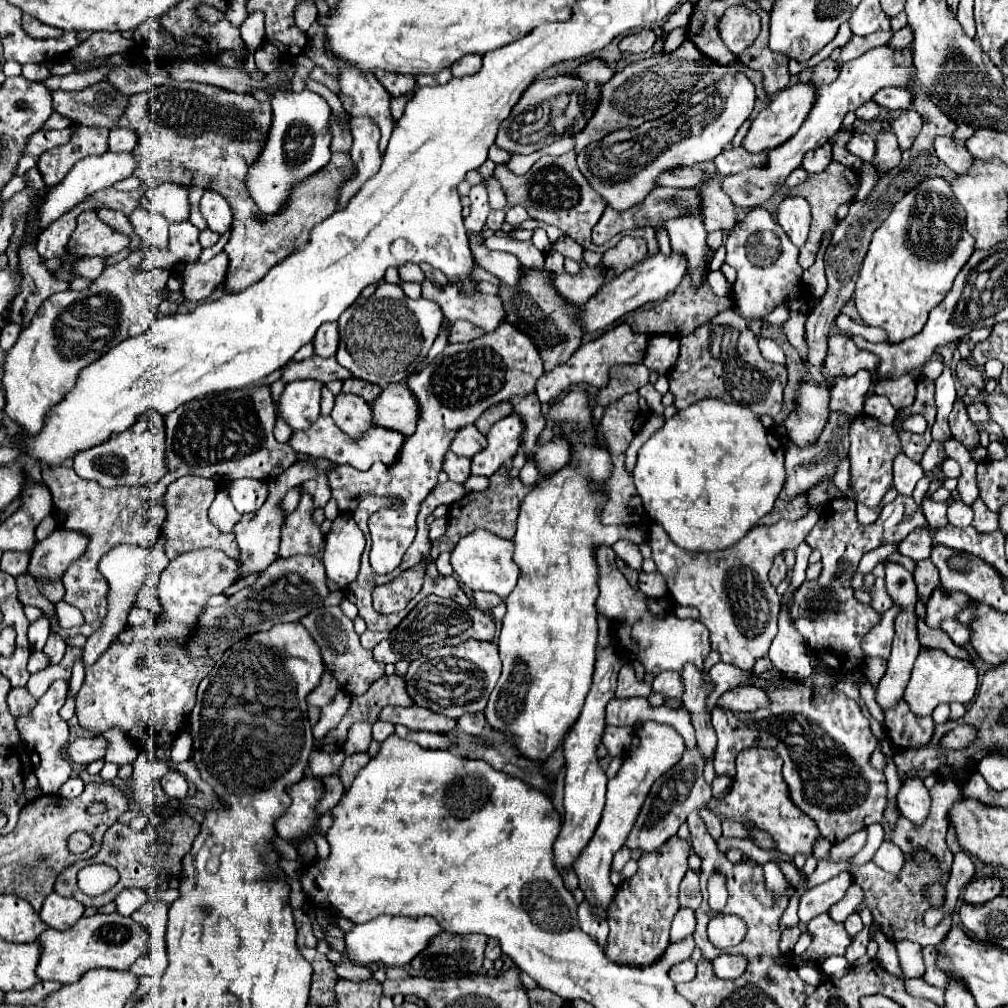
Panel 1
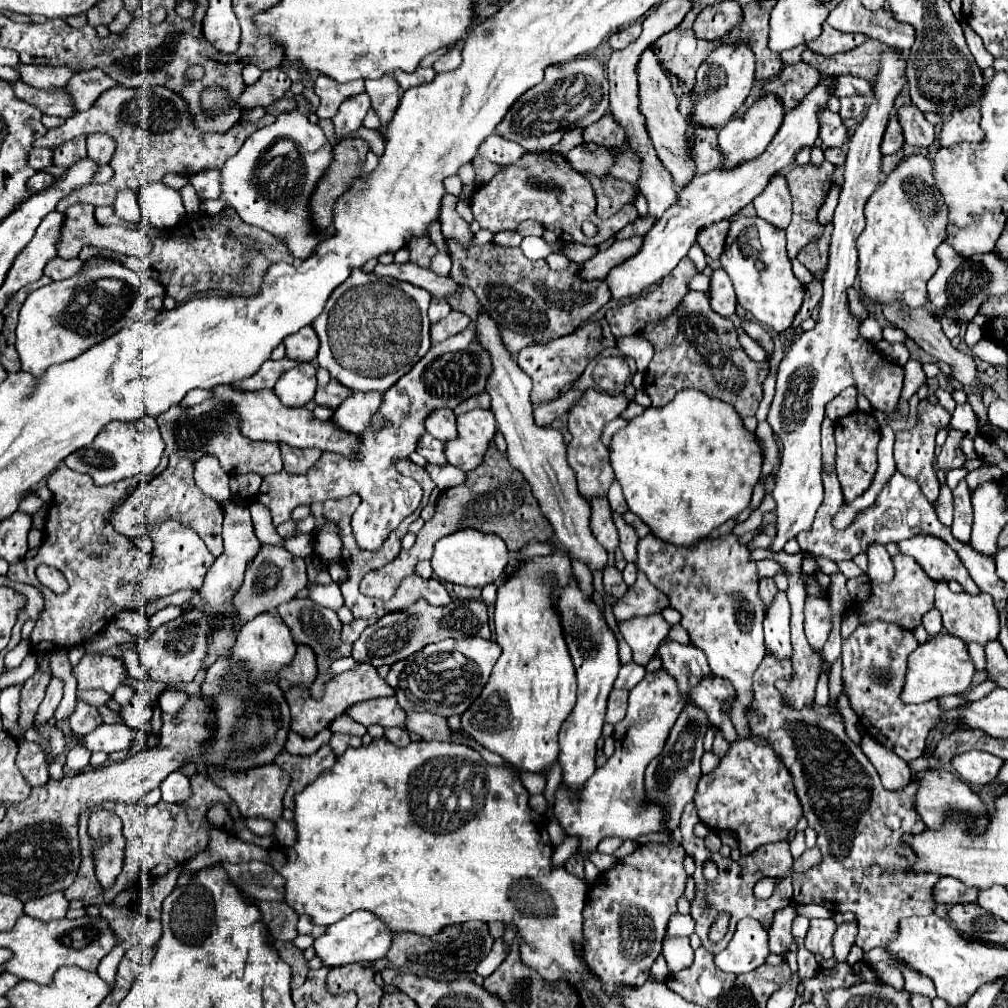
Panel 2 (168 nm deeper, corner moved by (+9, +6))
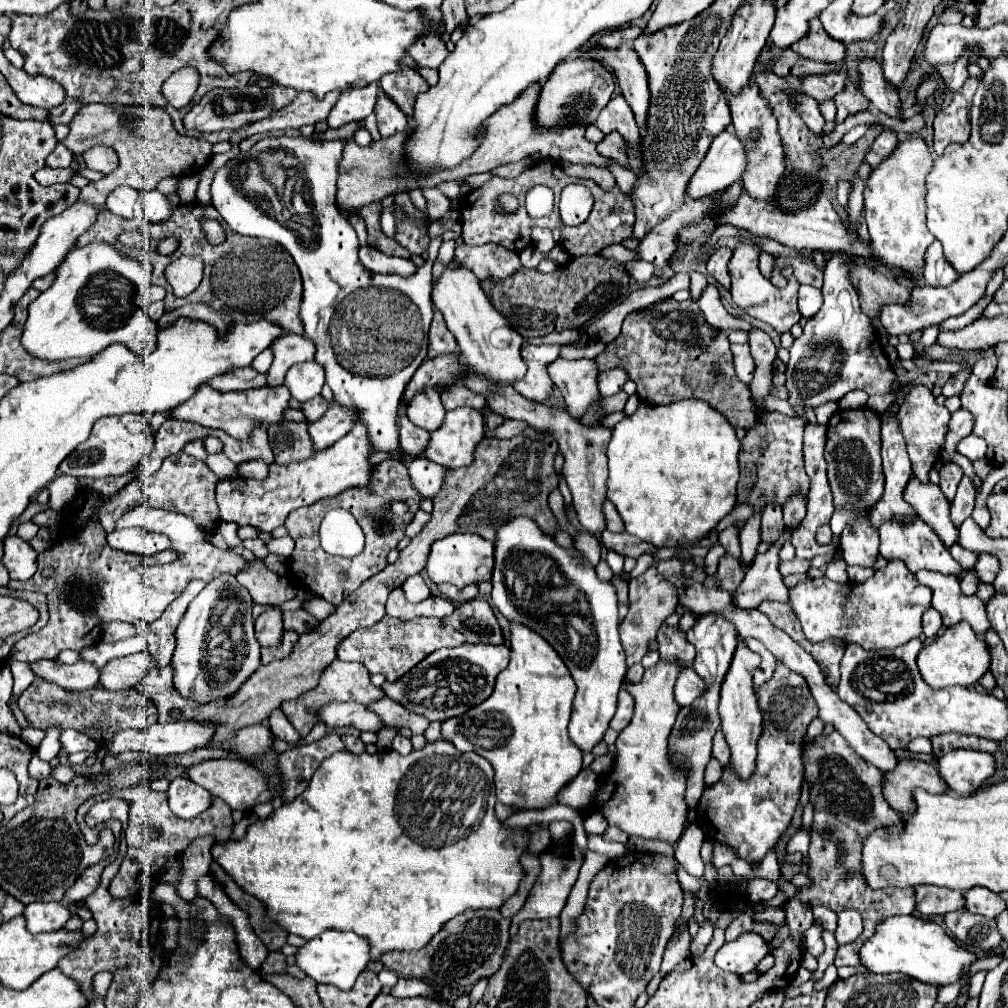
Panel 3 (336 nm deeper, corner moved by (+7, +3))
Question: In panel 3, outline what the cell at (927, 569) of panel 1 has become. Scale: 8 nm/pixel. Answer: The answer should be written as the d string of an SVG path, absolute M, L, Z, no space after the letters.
M901 560L887 562L885 568L875 570L875 574L863 584L837 584L827 578L807 578L789 588L789 604L797 614L807 640L823 642L825 638L837 638L845 644L859 644L865 650L881 650L895 648L911 638L921 634L921 616L931 608L931 590L915 580L915 574Z

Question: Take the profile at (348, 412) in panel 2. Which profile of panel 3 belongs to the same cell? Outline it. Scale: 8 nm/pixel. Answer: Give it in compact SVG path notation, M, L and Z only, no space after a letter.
M333 404L317 422L309 424L309 436L313 442L313 450L323 450L333 446L337 440L341 440L351 426L355 424L355 416L347 412L347 408L337 408Z

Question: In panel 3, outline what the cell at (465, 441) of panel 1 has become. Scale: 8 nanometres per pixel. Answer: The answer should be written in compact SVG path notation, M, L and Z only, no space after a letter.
M423 388L417 392L407 404L405 404L407 418L417 424L419 428L425 428L427 432L433 432L443 424L445 408L441 406L439 392L435 388Z

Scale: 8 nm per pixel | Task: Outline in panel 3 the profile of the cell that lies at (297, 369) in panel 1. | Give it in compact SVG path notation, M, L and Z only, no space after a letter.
M251 366L247 368L231 368L223 376L211 378L207 384L219 392L231 392L231 390L249 390L249 388L259 388L265 386L267 376L259 374Z

